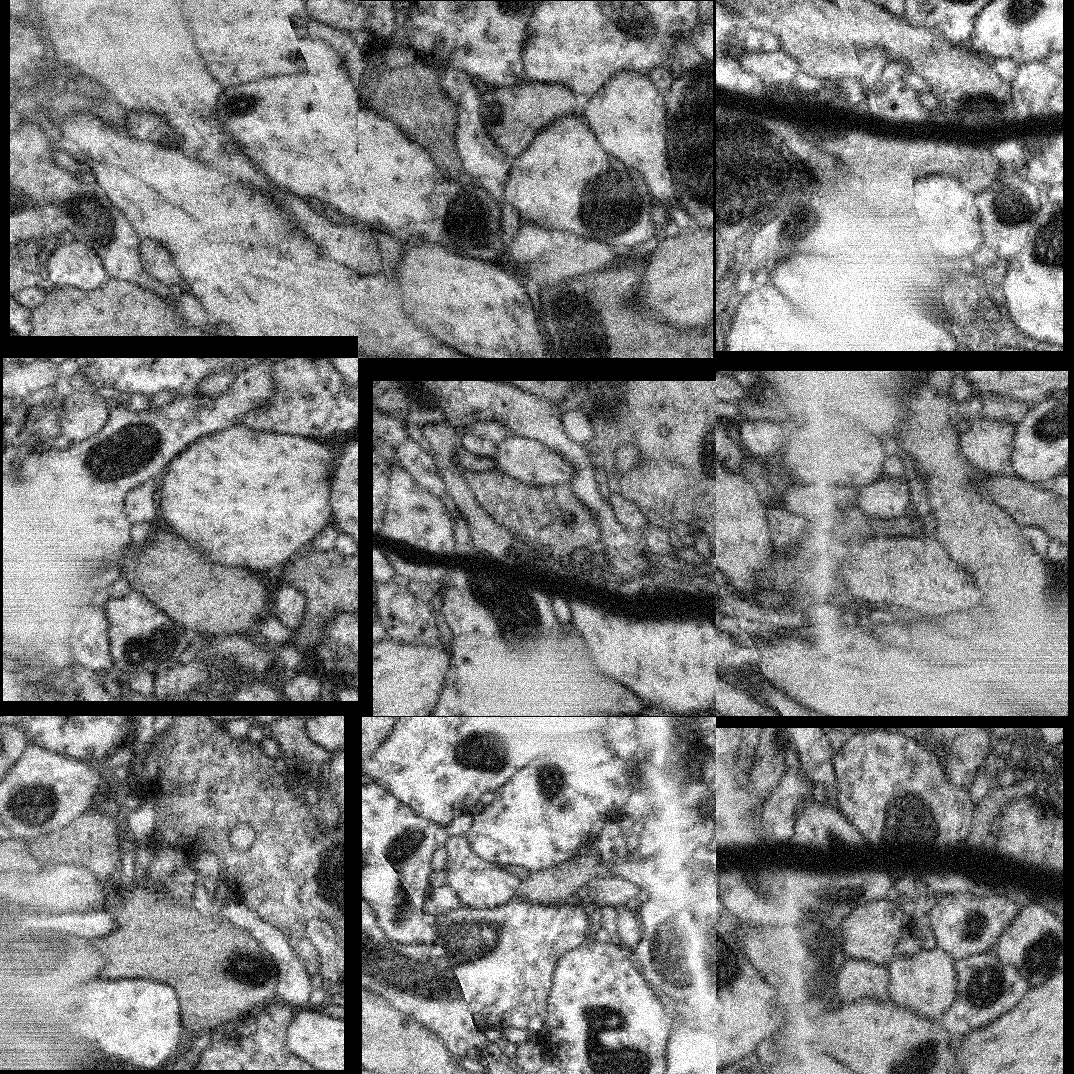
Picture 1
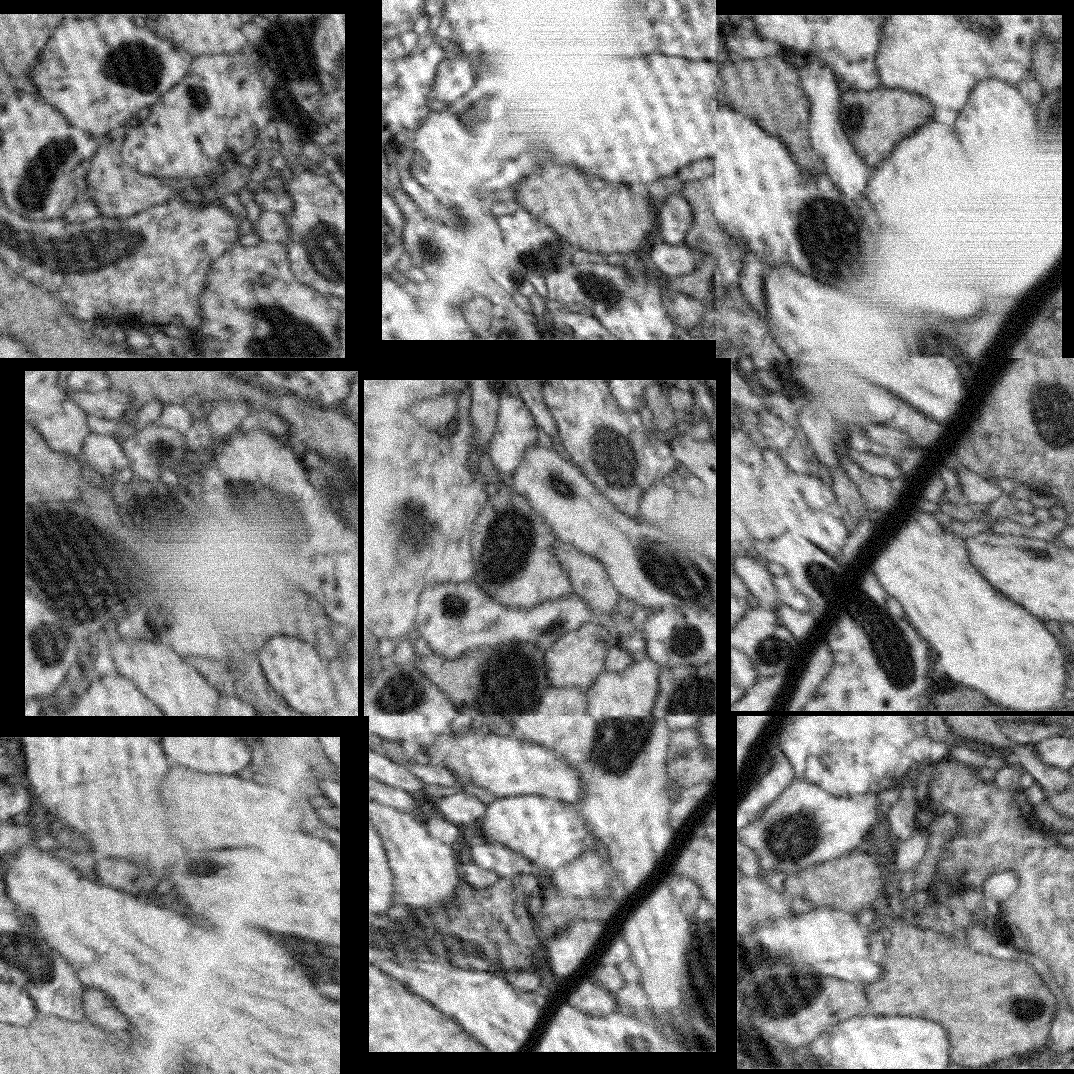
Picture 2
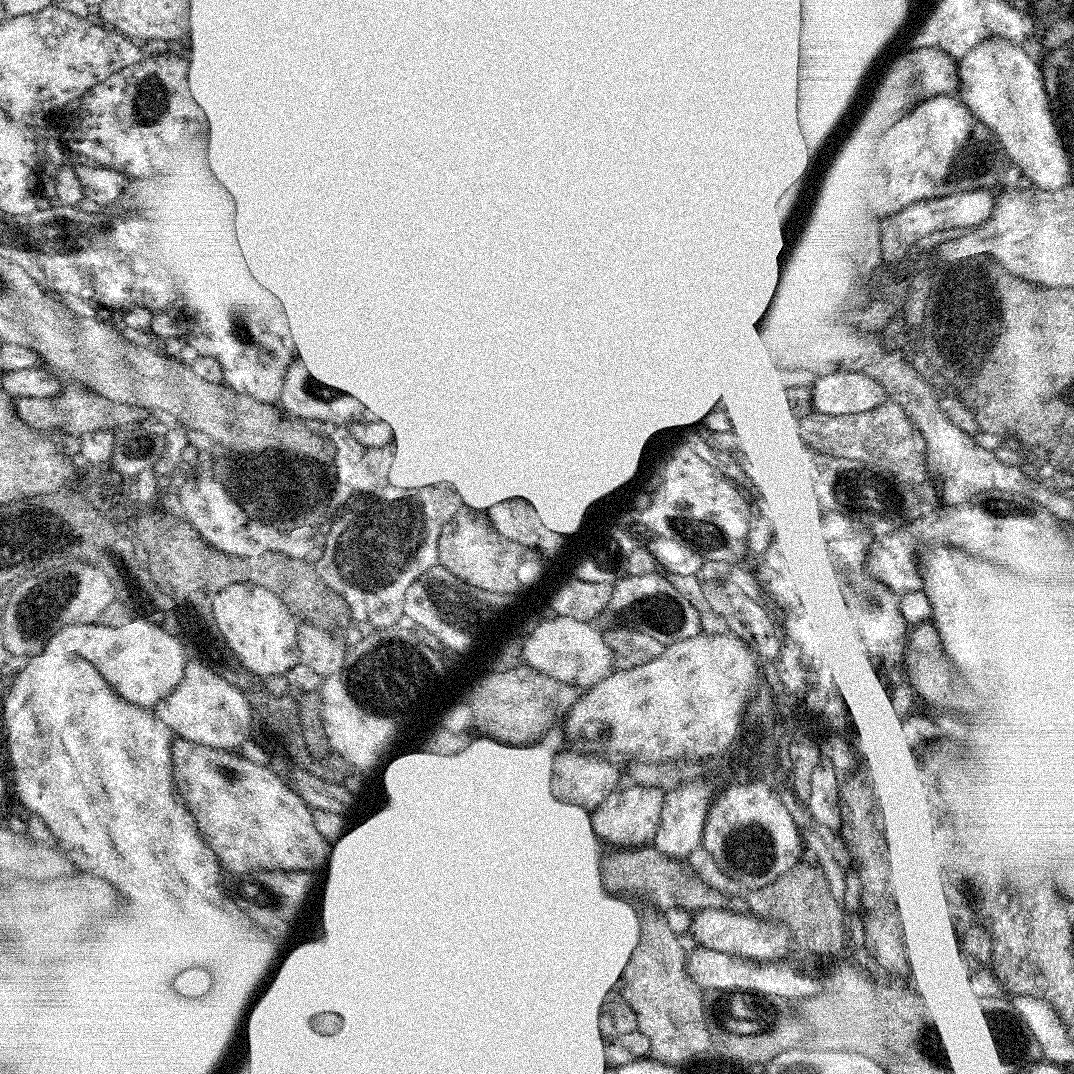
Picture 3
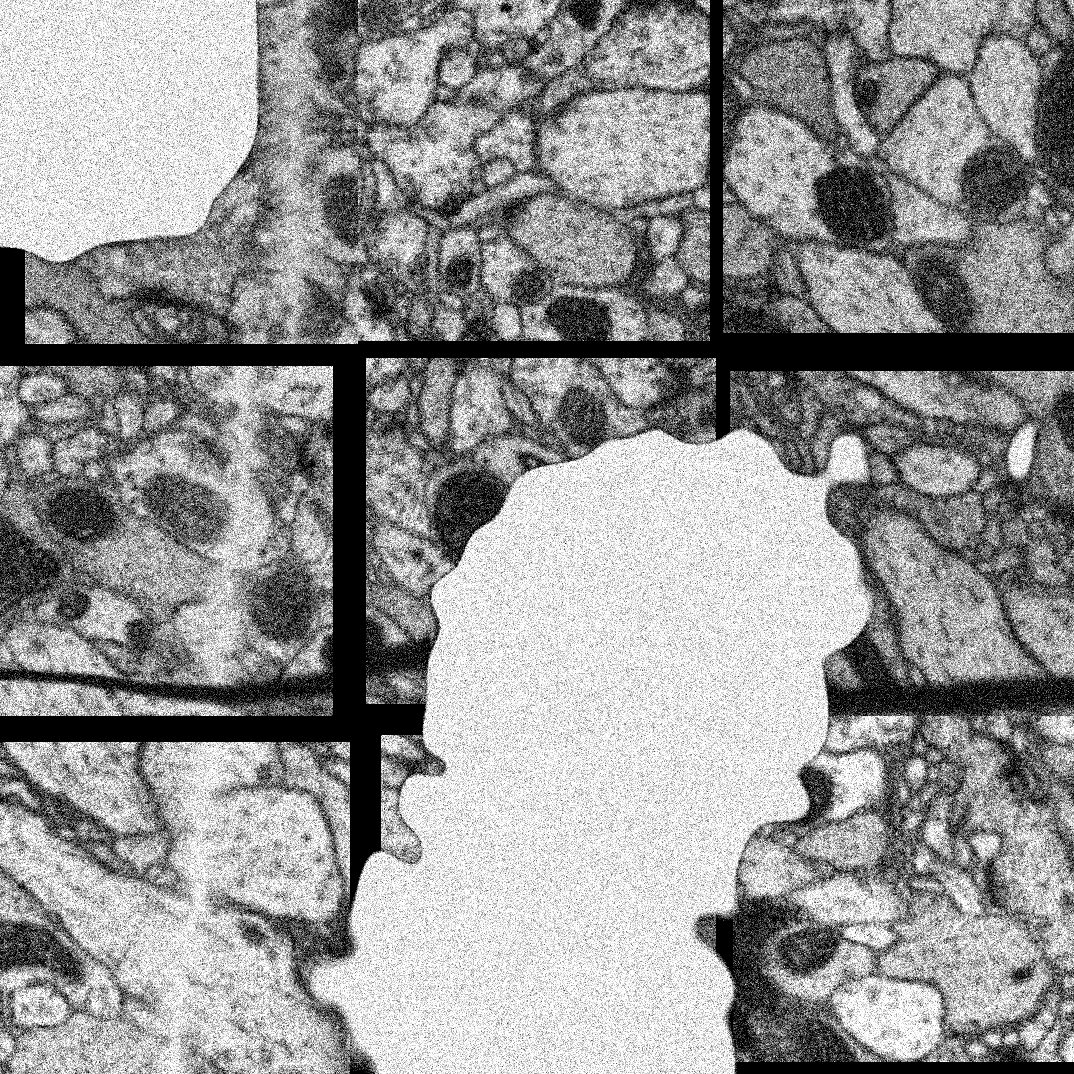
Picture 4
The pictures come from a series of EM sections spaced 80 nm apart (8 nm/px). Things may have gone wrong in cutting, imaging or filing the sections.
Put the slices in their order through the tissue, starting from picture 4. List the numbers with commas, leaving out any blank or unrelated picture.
4, 2, 1, 3

